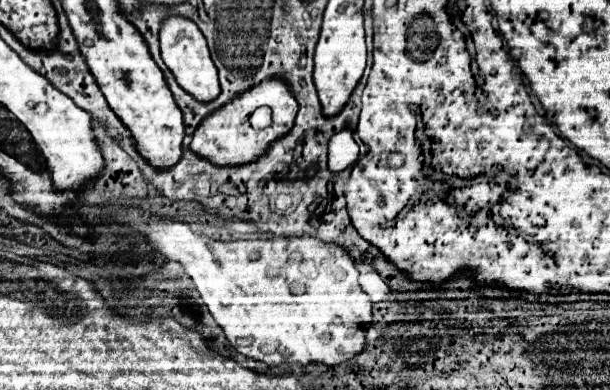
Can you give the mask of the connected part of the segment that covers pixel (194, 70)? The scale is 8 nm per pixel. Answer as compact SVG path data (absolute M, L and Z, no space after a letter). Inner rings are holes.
M170 17L164 21L164 27L160 31L160 49L162 49L162 61L172 71L176 83L190 93L196 101L208 103L214 101L220 95L220 83L216 67L210 59L210 51L206 47L204 35L198 31L196 23L190 23L190 19L182 17Z

